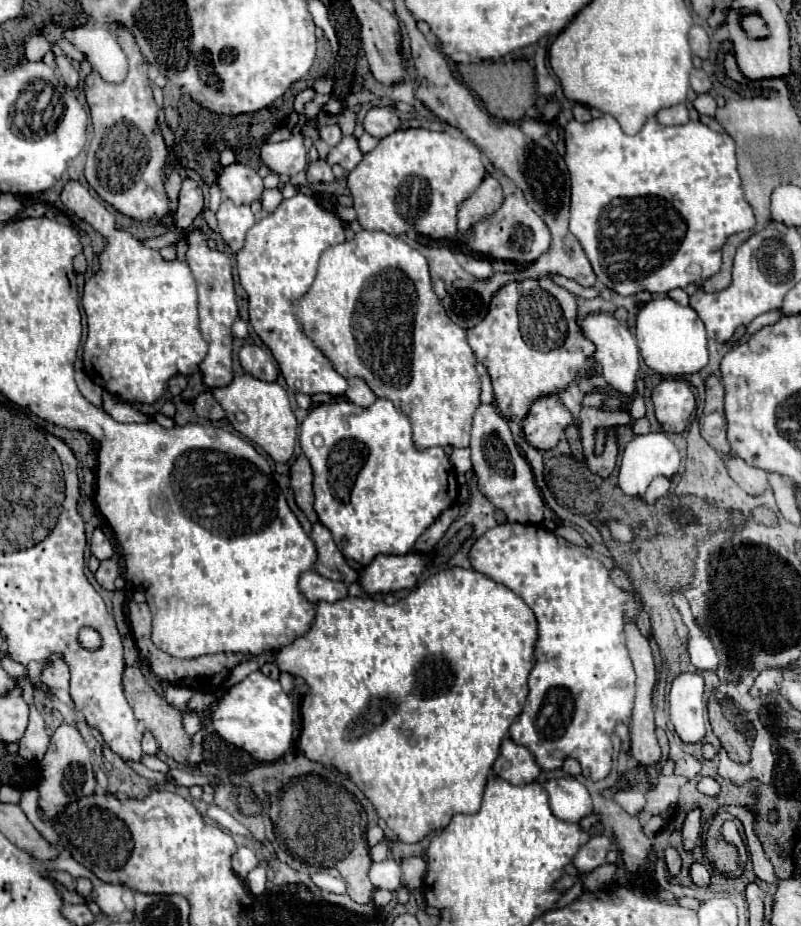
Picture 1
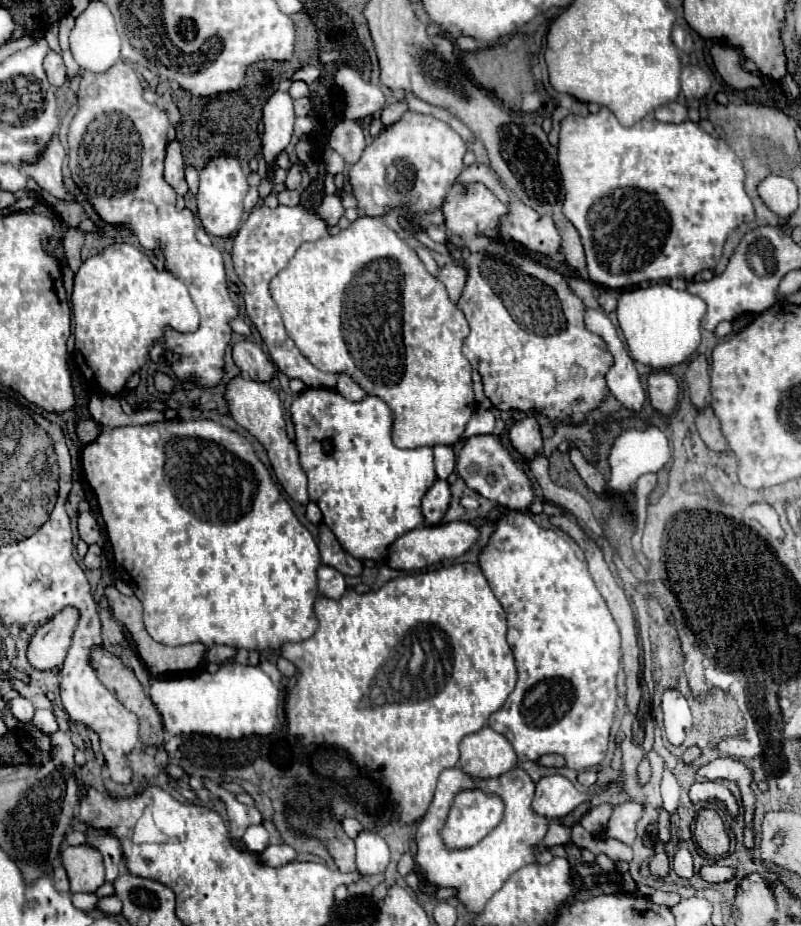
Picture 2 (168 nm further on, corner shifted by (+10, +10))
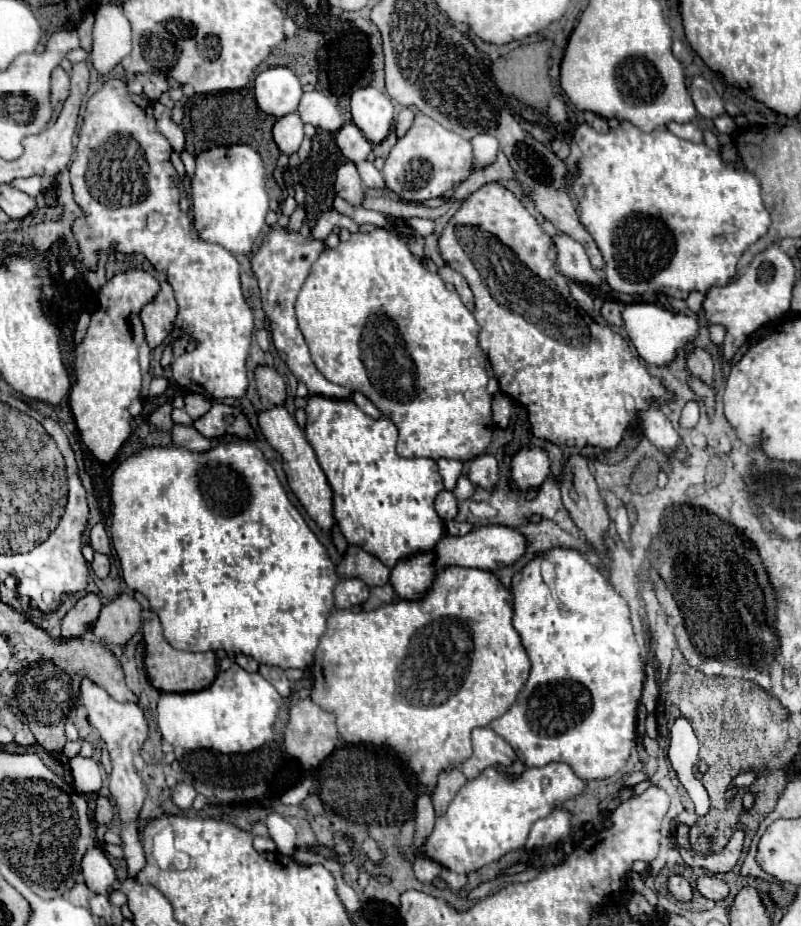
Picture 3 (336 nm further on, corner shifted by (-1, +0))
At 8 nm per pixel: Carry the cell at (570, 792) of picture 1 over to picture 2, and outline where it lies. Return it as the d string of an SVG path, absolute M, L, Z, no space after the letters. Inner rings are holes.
M547 775L537 781L537 791L533 799L533 809L547 819L569 815L579 803L583 803L587 793L575 789L575 785L563 775Z

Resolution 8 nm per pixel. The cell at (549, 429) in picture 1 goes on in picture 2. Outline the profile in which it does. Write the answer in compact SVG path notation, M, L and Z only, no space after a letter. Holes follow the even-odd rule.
M527 417L517 421L511 429L509 429L509 439L513 443L513 447L525 457L531 459L535 457L535 453L543 447L543 437L539 431L539 423L535 417Z

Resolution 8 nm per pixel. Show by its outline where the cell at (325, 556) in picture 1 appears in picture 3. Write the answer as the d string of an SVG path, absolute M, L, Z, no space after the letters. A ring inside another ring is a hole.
M350 545L342 563L338 565L338 575L344 579L362 579L366 585L386 585L390 577L390 567L386 567L380 559L364 551L362 547Z

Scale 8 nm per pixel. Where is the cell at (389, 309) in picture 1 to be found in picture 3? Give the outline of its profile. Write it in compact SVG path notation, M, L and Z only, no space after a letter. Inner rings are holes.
M374 229L370 233L354 233L348 241L340 243L334 249L324 249L320 253L320 257L316 259L316 263L310 269L310 275L306 277L302 291L298 295L296 301L296 315L298 315L298 325L302 329L302 333L306 335L306 343L310 347L312 359L316 363L316 367L322 371L322 375L326 379L330 379L332 383L338 383L342 387L350 387L354 391L362 391L376 407L380 407L380 413L386 415L388 419L394 421L394 425L398 427L398 455L406 457L406 459L414 459L414 457L428 457L428 459L458 459L458 461L468 461L478 457L480 453L486 451L486 447L492 441L492 407L490 407L490 393L486 391L486 383L488 383L488 375L486 375L486 357L484 351L478 345L478 333L480 333L480 325L476 323L474 315L464 307L464 303L460 301L456 291L448 291L444 281L436 275L430 273L420 259L416 259L410 249L396 239L394 235L386 233L384 229Z

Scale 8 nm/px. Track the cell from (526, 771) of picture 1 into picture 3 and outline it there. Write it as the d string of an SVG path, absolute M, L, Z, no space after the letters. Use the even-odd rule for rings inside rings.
M476 727L472 731L472 747L474 753L462 763L466 779L478 777L486 767L512 765L512 761L516 759L514 749L490 727Z

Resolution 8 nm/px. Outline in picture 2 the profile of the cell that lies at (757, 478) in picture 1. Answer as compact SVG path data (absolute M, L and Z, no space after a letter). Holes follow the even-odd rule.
M707 407L703 411L697 413L697 429L699 429L699 435L701 439L705 441L705 445L715 451L715 453L723 453L723 451L729 451L729 443L721 431L721 425L719 425L719 419L715 417L713 409Z

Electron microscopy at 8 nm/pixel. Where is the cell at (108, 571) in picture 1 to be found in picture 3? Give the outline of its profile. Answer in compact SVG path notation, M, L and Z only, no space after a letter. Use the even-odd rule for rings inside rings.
M94 553L94 561L92 561L92 571L96 573L96 577L100 577L100 579L104 579L106 575L108 575L108 571L110 571L110 563L108 563L108 557L106 555L102 555L102 553Z

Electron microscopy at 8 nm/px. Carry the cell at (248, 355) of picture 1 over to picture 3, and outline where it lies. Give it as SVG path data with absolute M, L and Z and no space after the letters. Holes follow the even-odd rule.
M270 367L256 369L256 385L260 397L270 405L284 405L286 401L286 383L284 377Z

